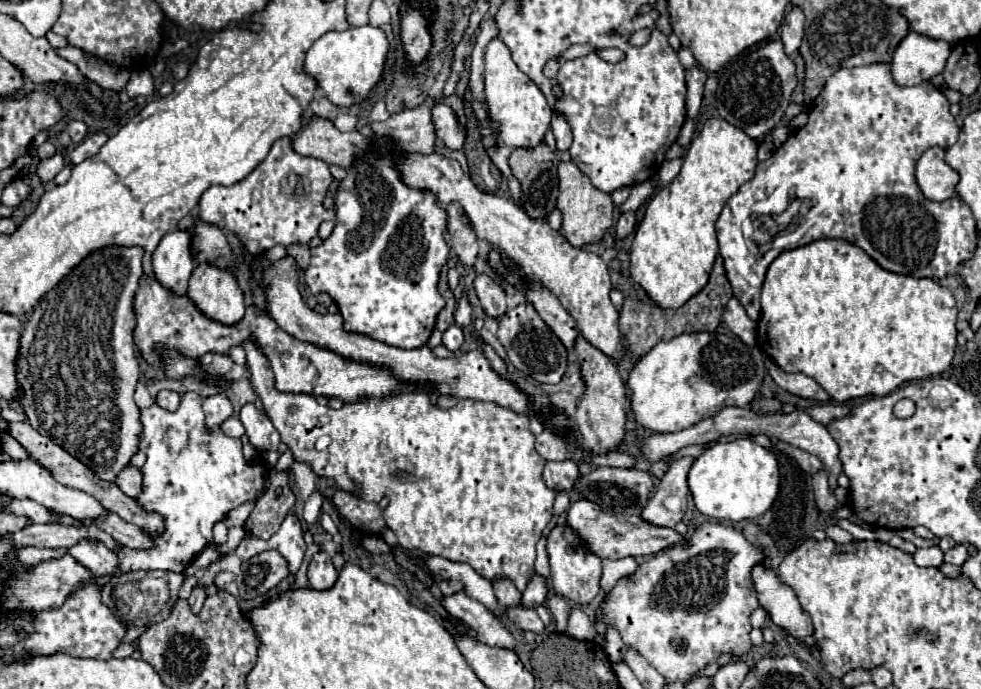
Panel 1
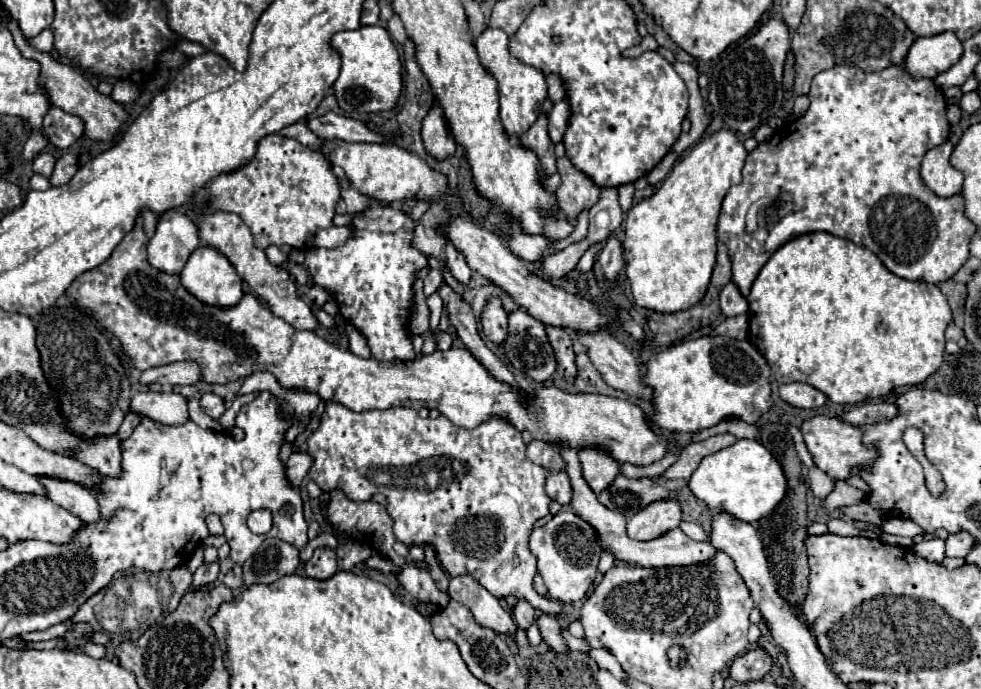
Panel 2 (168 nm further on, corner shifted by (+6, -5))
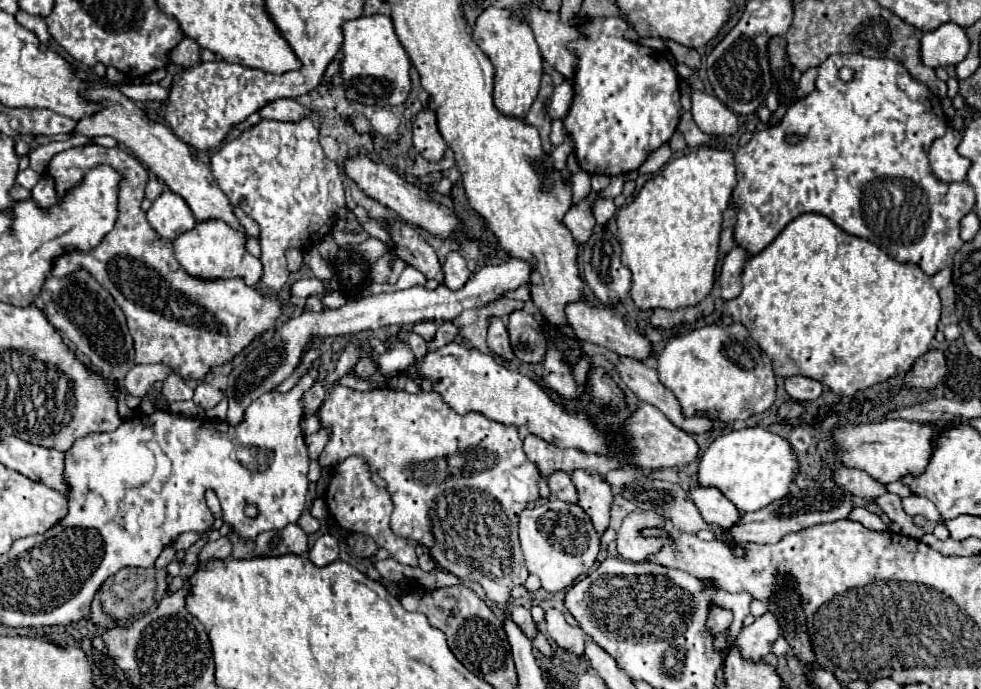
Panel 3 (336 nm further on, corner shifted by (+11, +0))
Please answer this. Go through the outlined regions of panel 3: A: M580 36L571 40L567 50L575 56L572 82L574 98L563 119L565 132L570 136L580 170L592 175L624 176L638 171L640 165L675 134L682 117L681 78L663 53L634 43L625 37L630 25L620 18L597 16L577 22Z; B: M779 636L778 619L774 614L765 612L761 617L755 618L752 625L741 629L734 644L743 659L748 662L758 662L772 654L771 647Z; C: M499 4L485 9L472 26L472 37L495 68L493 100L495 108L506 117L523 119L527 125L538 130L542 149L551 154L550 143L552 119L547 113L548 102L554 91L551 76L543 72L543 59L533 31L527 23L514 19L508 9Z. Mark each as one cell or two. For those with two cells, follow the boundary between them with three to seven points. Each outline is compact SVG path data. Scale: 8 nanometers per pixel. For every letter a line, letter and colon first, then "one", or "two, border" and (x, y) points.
A: one
B: one
C: two, border (544, 74), (540, 78), (537, 94), (523, 118)

